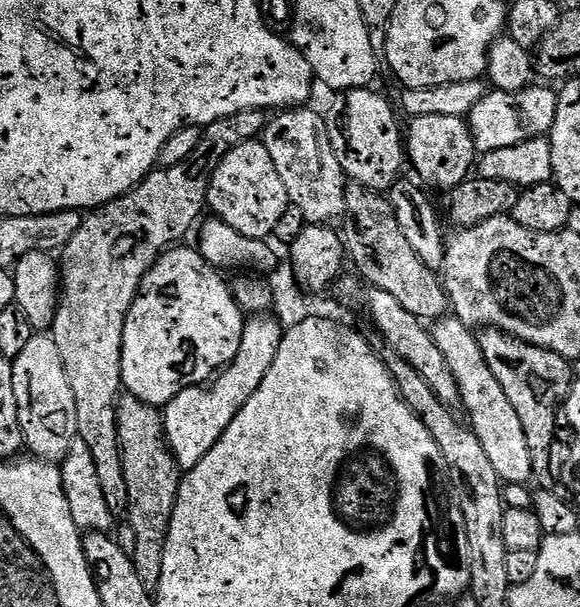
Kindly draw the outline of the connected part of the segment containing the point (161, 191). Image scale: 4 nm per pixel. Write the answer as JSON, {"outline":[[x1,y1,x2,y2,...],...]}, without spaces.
{"outline":[[243,111,208,124,202,130,195,153,191,153,187,161,179,161,179,165,170,167,158,166,150,171,138,187,132,187,126,195,90,210,82,218,75,237,71,237,71,241,67,241,67,245,60,252,59,298,51,334,55,345,59,345,59,353,63,353,63,369,67,369,67,381,71,381,71,389,75,392,77,438,87,441,87,449,91,449,95,470,99,472,103,497,115,517,122,516,129,507,117,428,117,404,123,395,121,358,125,314,129,312,140,292,146,273,152,269,154,261,161,256,162,251,180,244,184,240,181,238,192,229,193,222,195,227,202,218,201,210,206,210,209,197,209,179,219,161,227,157,227,153,231,153,231,149,235,149,240,143,256,140,264,132,266,122,266,112]]}

